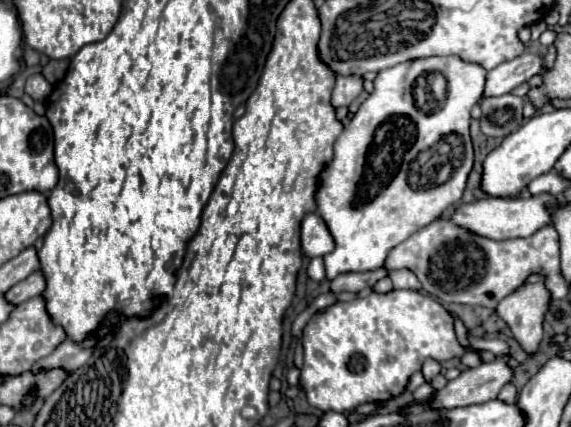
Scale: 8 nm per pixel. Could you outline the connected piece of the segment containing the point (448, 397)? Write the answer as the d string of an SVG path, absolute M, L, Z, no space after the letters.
M504 357L492 363L482 363L476 369L462 371L456 379L448 381L444 389L434 391L428 409L454 409L476 403L486 403L498 397L498 391L510 383L512 369Z

